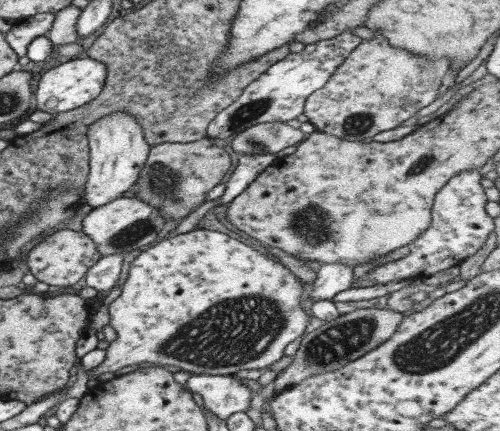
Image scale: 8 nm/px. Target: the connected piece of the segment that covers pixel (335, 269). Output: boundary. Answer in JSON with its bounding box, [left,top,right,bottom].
[304,264,354,306]

